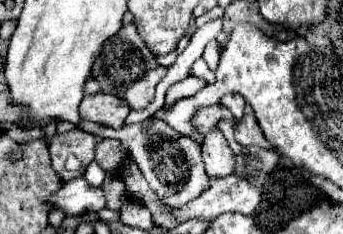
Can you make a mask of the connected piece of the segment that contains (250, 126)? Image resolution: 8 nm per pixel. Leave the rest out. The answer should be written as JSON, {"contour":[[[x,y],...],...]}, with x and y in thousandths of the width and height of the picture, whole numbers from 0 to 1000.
{"contour":[[[717,444],[711,462],[711,496],[706,513],[694,513],[688,547],[682,547],[682,581],[688,581],[688,607],[706,615],[706,624],[764,624],[764,632],[793,632],[781,615],[781,598],[770,590],[746,504],[735,513],[735,462]]]}

